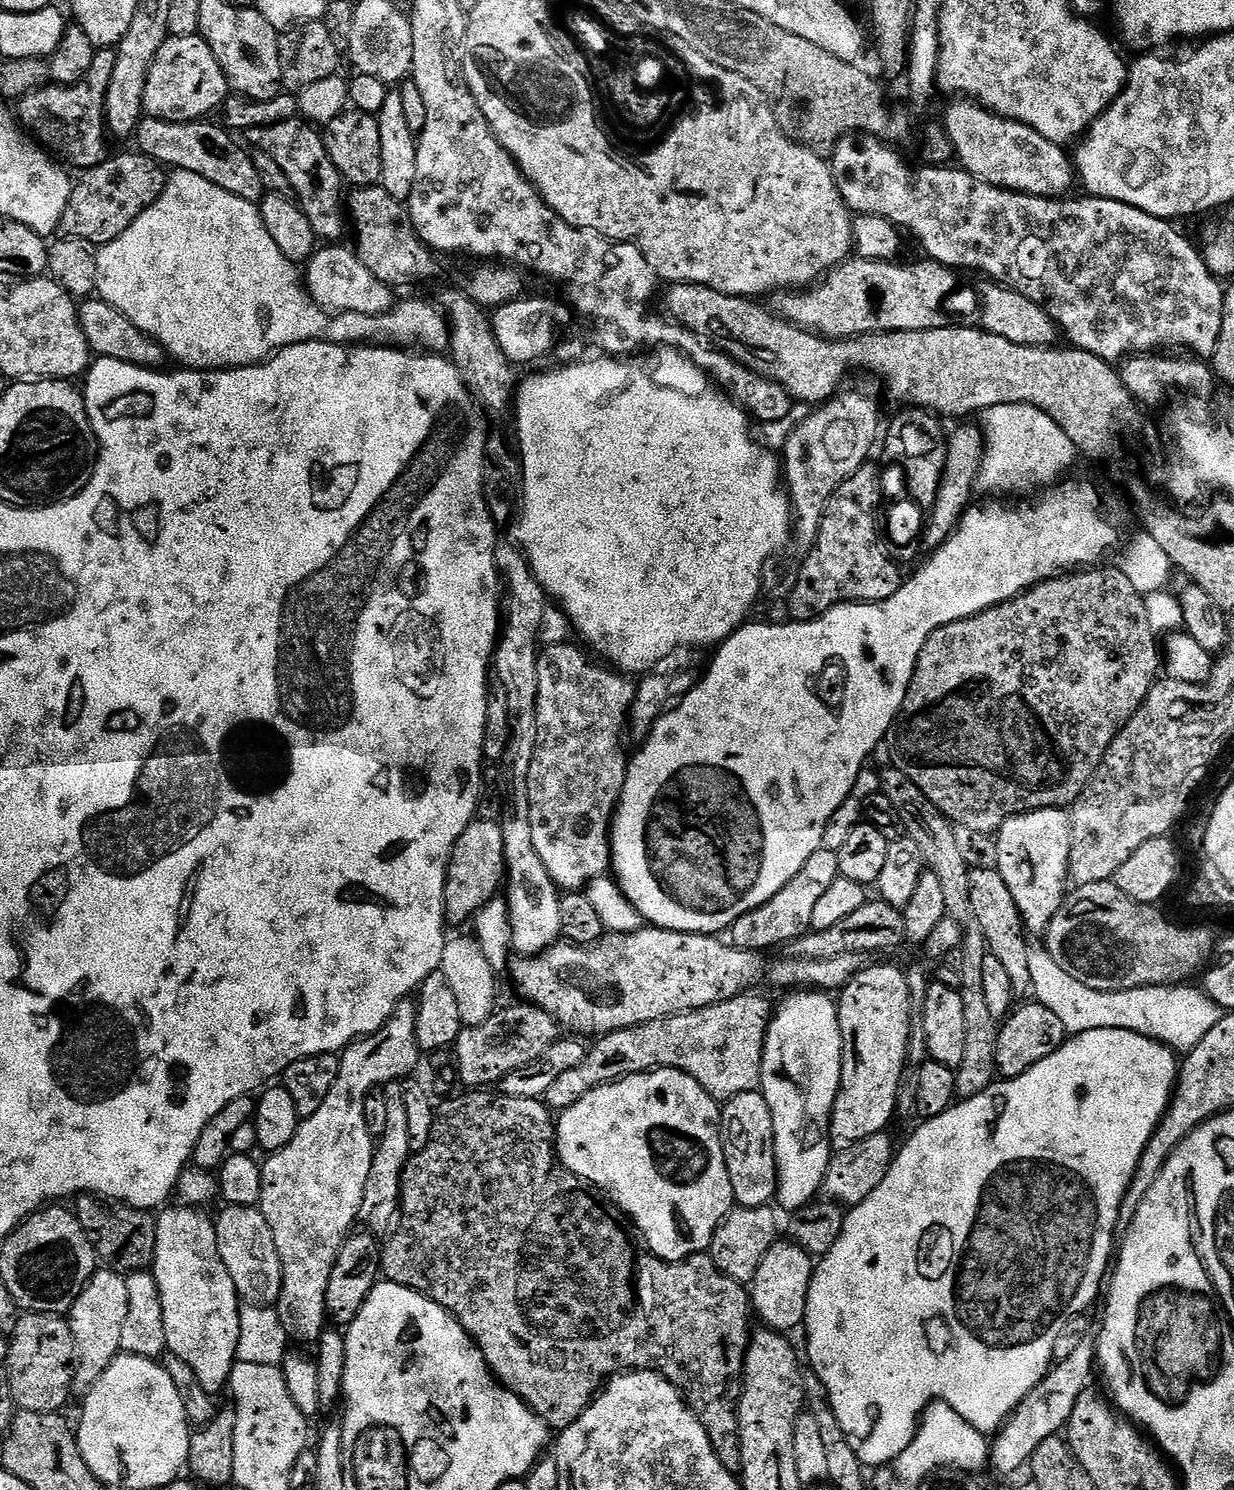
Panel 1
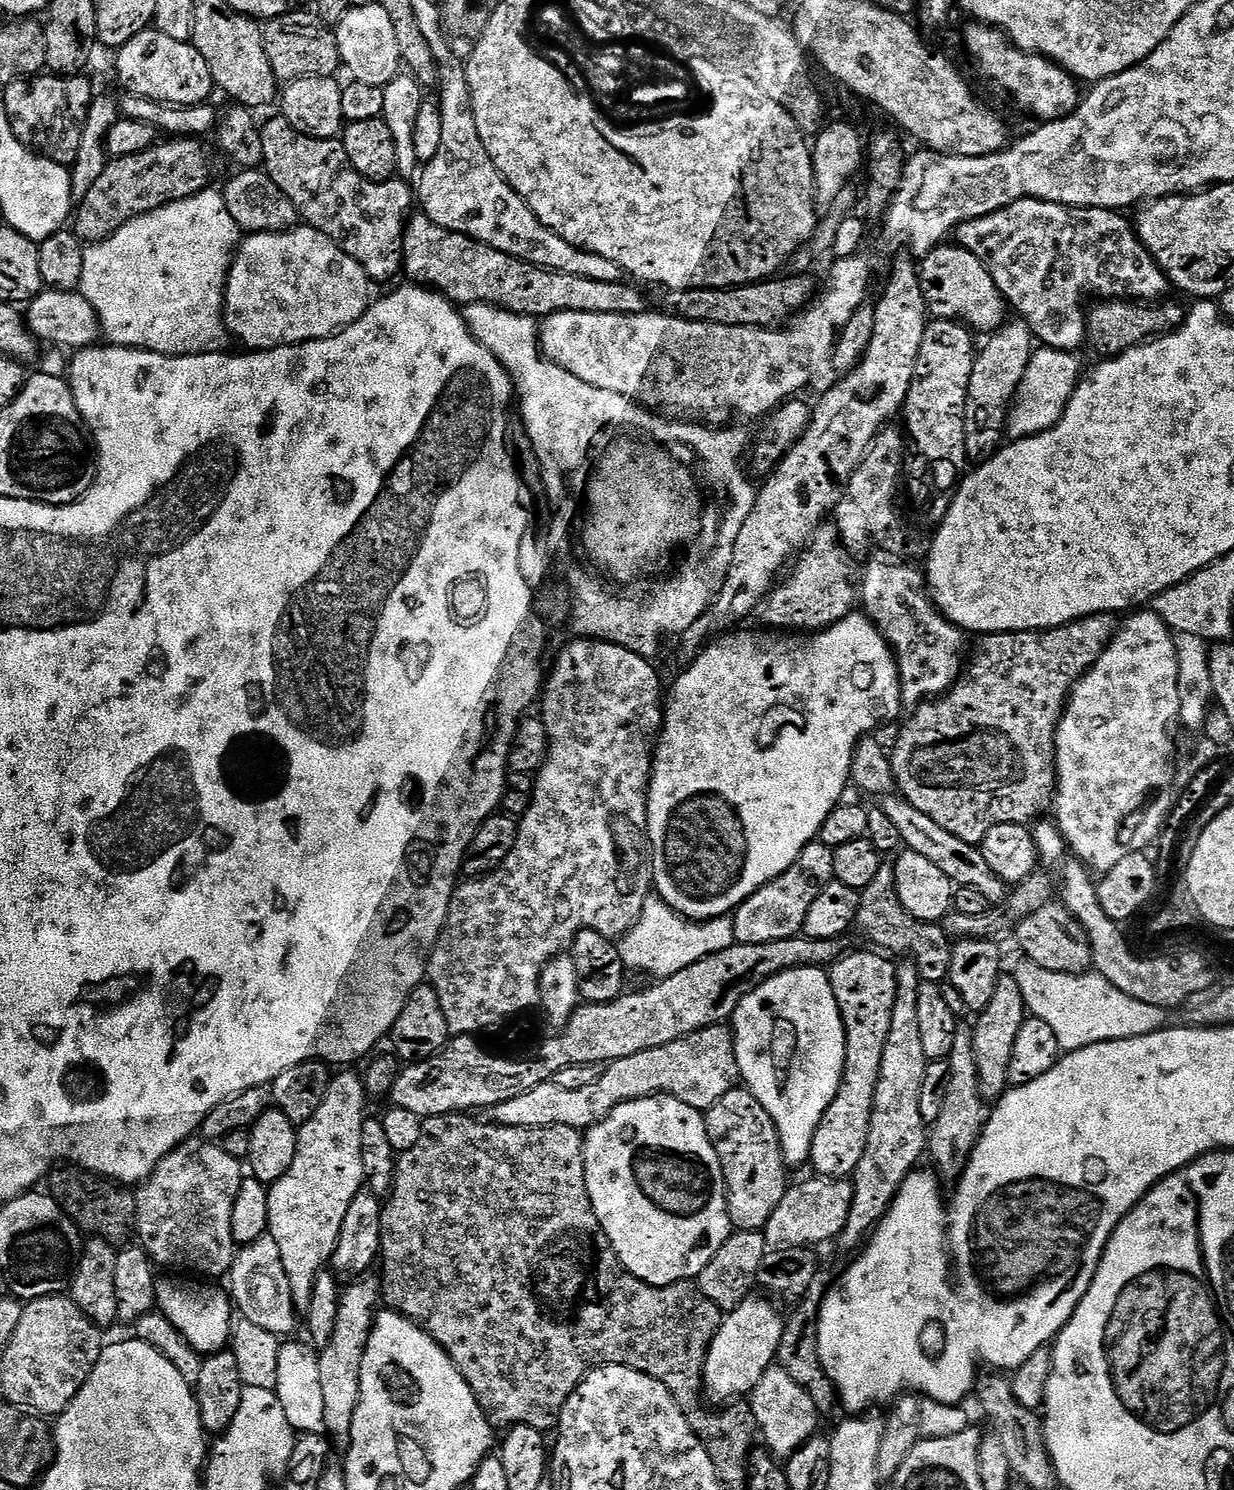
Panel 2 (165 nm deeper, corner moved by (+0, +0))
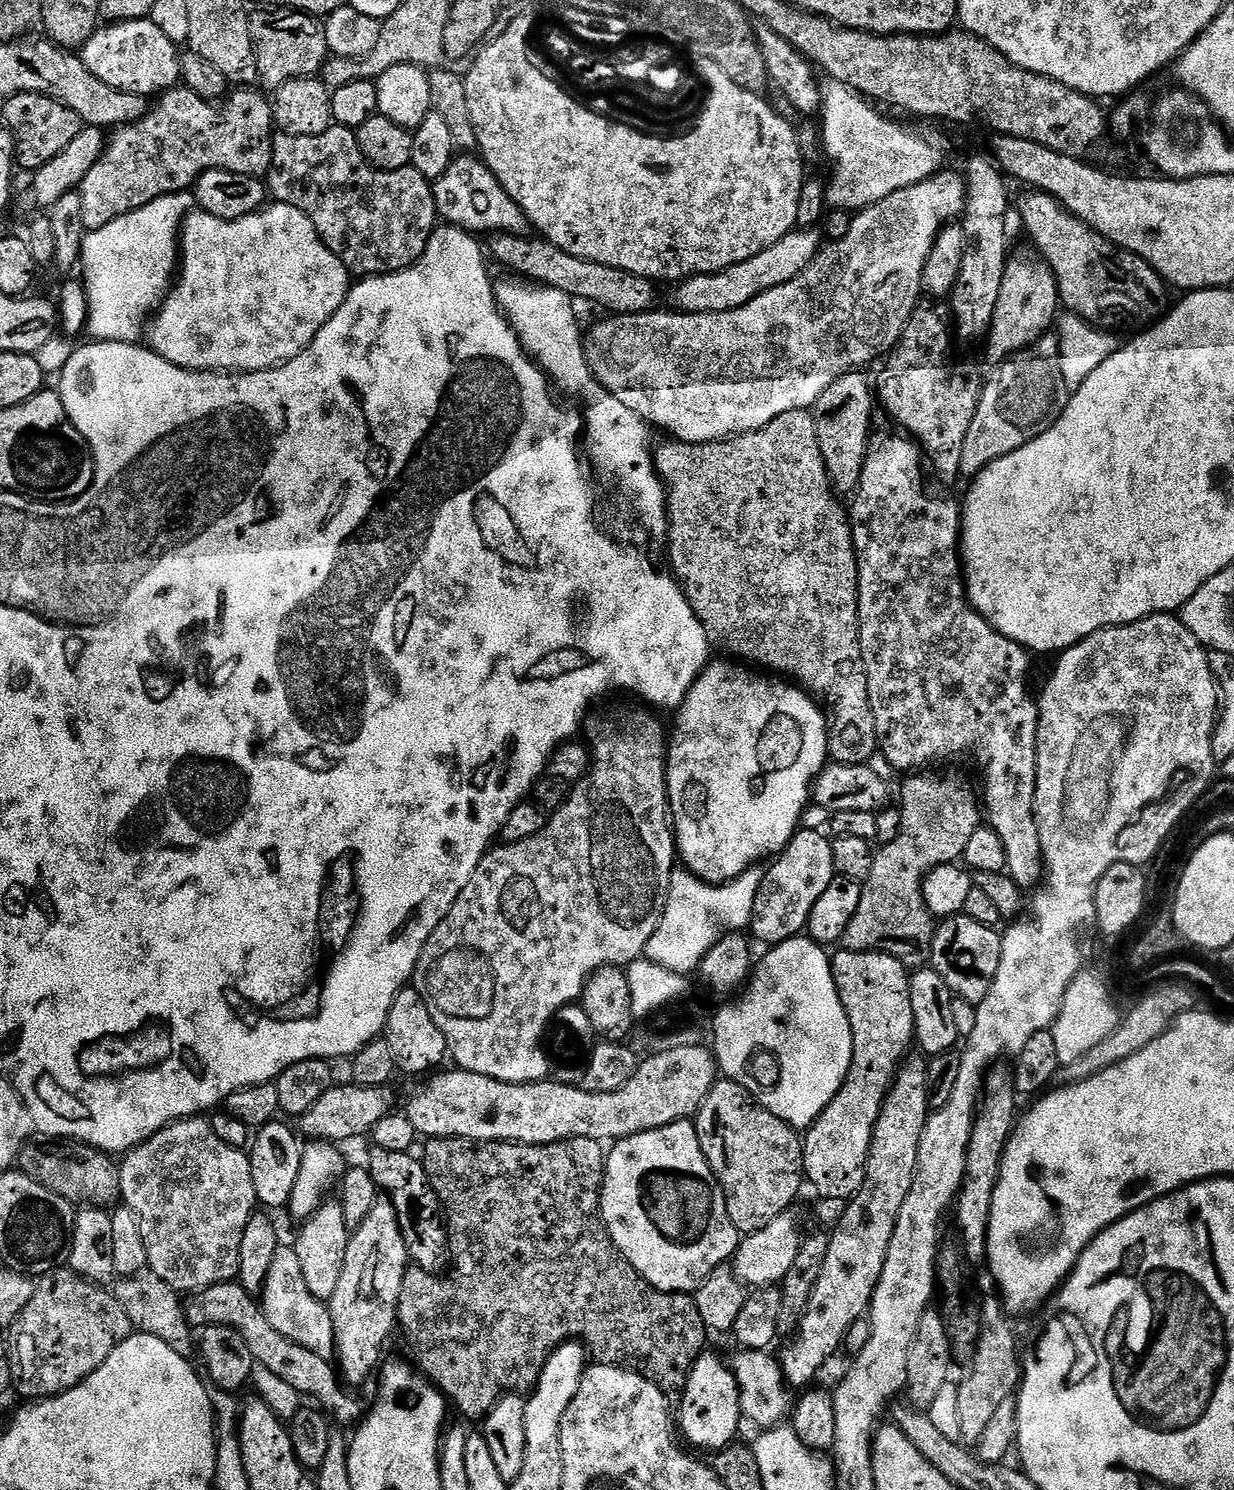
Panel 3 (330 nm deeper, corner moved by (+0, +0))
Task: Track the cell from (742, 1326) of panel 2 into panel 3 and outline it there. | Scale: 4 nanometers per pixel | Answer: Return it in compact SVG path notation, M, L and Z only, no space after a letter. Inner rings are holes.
M697 1356L692 1371L683 1385L684 1397L680 1400L680 1428L684 1436L696 1448L709 1448L712 1454L728 1447L737 1439L736 1431L742 1425L740 1388L731 1367L716 1356Z

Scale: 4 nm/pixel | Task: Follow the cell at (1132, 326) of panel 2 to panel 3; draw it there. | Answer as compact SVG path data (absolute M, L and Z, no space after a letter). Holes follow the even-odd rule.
M1035 190L1027 194L1029 196L1020 204L1020 216L1024 219L1024 228L1028 231L1029 238L1036 243L1033 244L1035 251L1039 252L1050 266L1058 282L1060 303L1069 313L1081 316L1093 328L1101 330L1117 330L1116 328L1140 330L1155 324L1165 315L1170 304L1169 285L1144 259L1138 254L1127 252L1125 248L1119 248L1117 244L1083 224L1077 216L1064 211L1054 197Z

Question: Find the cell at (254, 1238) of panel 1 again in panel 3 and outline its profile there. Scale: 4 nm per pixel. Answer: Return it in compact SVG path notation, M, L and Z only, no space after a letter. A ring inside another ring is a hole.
M282 1246L274 1254L274 1260L270 1262L270 1272L266 1274L262 1307L266 1318L270 1318L270 1326L286 1334L286 1338L298 1342L298 1346L306 1346L306 1350L314 1350L314 1354L319 1356L331 1357L335 1353L336 1339L328 1305L325 1301L314 1298L310 1290L306 1290L302 1265L298 1263L295 1247Z

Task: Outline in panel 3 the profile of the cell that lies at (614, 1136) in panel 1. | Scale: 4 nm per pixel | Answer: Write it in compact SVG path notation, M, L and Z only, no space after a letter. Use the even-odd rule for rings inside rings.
M691 1119L675 1120L654 1130L639 1132L628 1136L624 1140L617 1140L611 1145L604 1162L604 1185L600 1188L600 1219L604 1227L608 1229L610 1238L616 1244L616 1249L622 1253L634 1271L648 1284L653 1284L659 1292L695 1293L700 1283L706 1279L716 1268L725 1267L726 1262L731 1261L736 1255L736 1248L740 1245L742 1234L730 1222L730 1214L726 1210L726 1198L722 1186L716 1175L710 1170L710 1162L706 1162L706 1154L702 1154L702 1146L698 1142L695 1123Z

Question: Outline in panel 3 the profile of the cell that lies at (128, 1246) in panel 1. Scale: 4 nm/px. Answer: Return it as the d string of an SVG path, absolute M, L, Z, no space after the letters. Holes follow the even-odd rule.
M52 1138L47 1142L29 1142L20 1151L18 1168L34 1178L34 1182L69 1200L73 1206L108 1210L121 1203L119 1163L109 1153L92 1148L79 1138Z

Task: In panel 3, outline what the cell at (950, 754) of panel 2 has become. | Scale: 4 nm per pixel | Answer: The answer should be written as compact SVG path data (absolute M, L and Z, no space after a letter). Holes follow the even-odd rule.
M912 774L900 788L900 829L894 842L883 845L876 852L874 870L870 870L867 880L862 884L862 902L850 926L846 926L842 944L849 952L881 952L893 956L909 970L925 967L932 959L932 939L936 933L936 924L931 912L924 905L922 886L926 874L943 864L959 861L964 855L970 837L982 826L982 808L972 797L972 792L960 780L943 780L932 774Z

